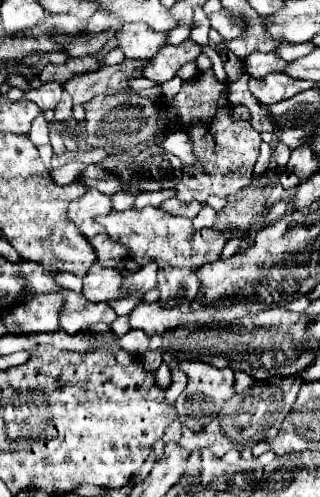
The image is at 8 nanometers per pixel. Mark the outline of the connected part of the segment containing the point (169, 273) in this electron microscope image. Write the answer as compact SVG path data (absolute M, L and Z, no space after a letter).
M147 207L143 211L133 211L133 209L111 211L105 217L95 217L95 221L107 227L109 237L115 243L127 245L131 249L131 255L134 259L139 259L139 263L156 259L159 263L159 271L157 271L159 303L163 307L175 307L181 301L193 301L197 295L197 289L199 289L199 279L197 279L195 271L199 267L203 267L205 263L219 259L219 255L227 243L227 239L223 237L223 231L217 231L217 229L195 231L189 219L173 217L173 215L169 215L161 209L153 209L153 207Z

